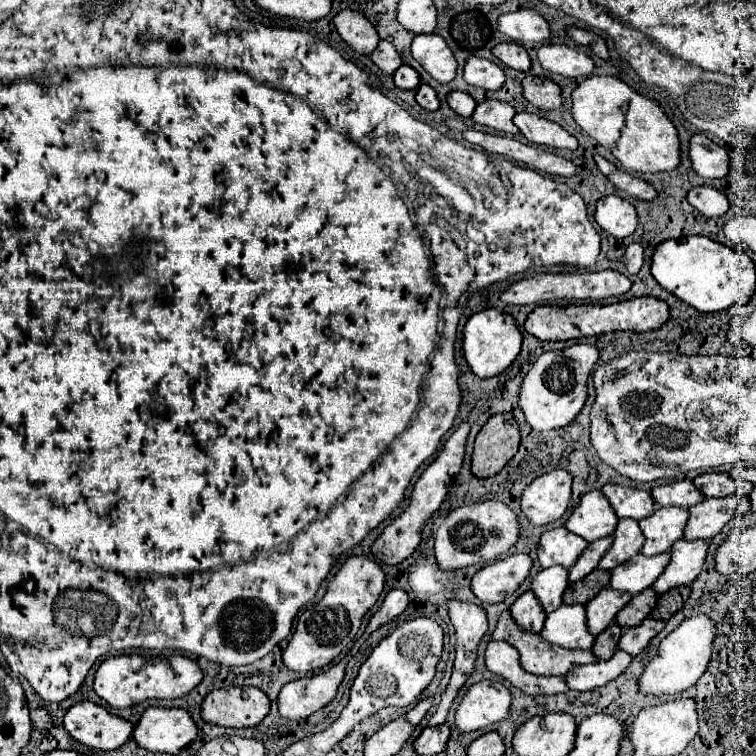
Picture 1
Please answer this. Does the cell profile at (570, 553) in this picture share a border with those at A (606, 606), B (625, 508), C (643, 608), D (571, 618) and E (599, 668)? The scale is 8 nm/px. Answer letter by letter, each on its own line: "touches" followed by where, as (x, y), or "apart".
A: apart
B: apart
C: apart
D: apart
E: apart

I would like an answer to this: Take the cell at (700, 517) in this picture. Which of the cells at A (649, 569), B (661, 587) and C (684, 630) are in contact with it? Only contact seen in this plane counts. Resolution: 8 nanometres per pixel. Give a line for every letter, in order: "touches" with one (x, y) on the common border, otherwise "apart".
A: apart
B: touches (695, 539)
C: apart

